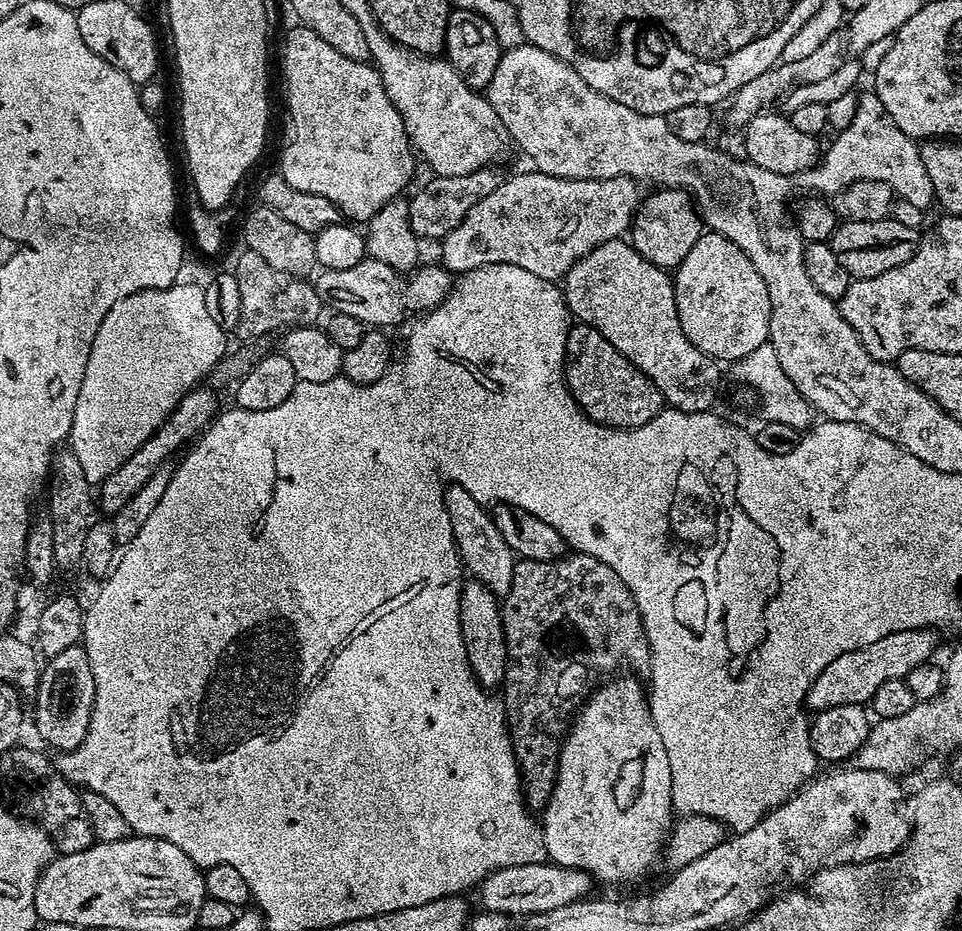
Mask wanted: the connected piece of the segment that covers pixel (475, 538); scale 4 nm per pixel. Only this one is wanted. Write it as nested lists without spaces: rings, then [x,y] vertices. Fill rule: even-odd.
[[[455,482],[449,483],[444,489],[444,505],[463,567],[472,571],[469,573],[473,579],[480,580],[495,596],[502,598],[510,590],[518,557],[510,550],[510,546],[506,546],[506,538],[498,534],[498,526],[494,526],[491,511]]]

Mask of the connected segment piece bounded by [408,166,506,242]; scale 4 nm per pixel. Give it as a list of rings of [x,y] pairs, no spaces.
[[[496,166],[479,168],[477,172],[461,176],[433,175],[432,181],[408,200],[410,226],[414,234],[424,242],[443,241],[444,236],[450,234],[450,230],[454,230],[454,226],[458,226],[458,222],[462,222],[462,218],[466,218],[466,214],[470,214],[470,210],[482,202],[482,198],[486,198],[486,194],[494,194],[494,190],[498,190],[505,178],[505,173],[500,173]]]

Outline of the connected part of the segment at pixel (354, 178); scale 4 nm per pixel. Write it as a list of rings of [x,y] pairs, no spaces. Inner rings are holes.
[[[303,26],[295,27],[284,36],[284,88],[288,91],[288,116],[292,119],[292,141],[285,146],[284,153],[280,156],[279,175],[284,176],[286,182],[290,182],[290,186],[294,186],[294,190],[306,190],[310,194],[322,194],[322,198],[330,198],[330,202],[334,202],[334,206],[338,206],[349,221],[367,222],[391,200],[397,199],[403,193],[400,191],[411,182],[412,175],[416,172],[416,160],[418,164],[417,153],[413,149],[411,140],[408,139],[404,120],[390,102],[390,98],[382,86],[382,78],[376,72],[375,67],[371,63],[346,58],[342,54],[338,54],[338,50],[334,50],[334,46],[329,46],[327,42],[322,42],[322,38],[318,38],[318,34],[314,34],[314,30]]]

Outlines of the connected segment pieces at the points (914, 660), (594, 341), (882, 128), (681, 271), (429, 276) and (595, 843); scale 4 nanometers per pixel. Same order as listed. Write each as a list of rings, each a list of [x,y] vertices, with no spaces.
[[[930,628],[898,630],[898,634],[886,634],[886,638],[870,642],[870,646],[862,646],[834,658],[834,662],[814,678],[814,686],[810,686],[808,691],[807,707],[818,713],[830,706],[867,705],[874,698],[878,686],[885,681],[905,679],[914,666],[922,666],[935,657],[932,655],[936,652],[936,635]]]
[[[573,323],[568,329],[566,338],[566,354],[564,355],[564,381],[568,383],[568,391],[572,393],[580,409],[595,424],[605,424],[607,428],[637,428],[650,422],[666,407],[665,398],[658,386],[638,368],[614,348],[594,328],[584,323]]]
[[[875,91],[859,97],[857,113],[847,128],[835,133],[836,141],[827,145],[822,159],[815,168],[803,173],[802,181],[813,193],[824,198],[831,198],[850,182],[859,180],[881,180],[891,186],[893,193],[906,202],[914,202],[914,206],[928,210],[934,204],[936,195],[930,182],[930,174],[926,174],[926,166],[922,162],[920,144],[911,136],[902,134],[898,126],[890,118],[886,106],[877,98]]]
[[[711,230],[701,234],[698,242],[694,242],[694,247],[690,249],[690,254],[686,254],[680,267],[675,269],[674,283],[682,330],[698,350],[711,356],[715,361],[737,362],[757,350],[758,346],[769,343],[772,307],[766,282],[762,274],[754,270],[754,262],[750,262],[750,258],[746,258],[743,250],[734,246],[730,238]]]
[[[365,258],[358,262],[358,266],[349,266],[347,270],[325,268],[319,273],[320,277],[315,277],[314,283],[316,293],[327,307],[329,304],[329,309],[350,314],[365,326],[384,330],[389,327],[387,324],[396,324],[411,312],[426,313],[447,298],[452,290],[454,276],[447,268],[436,264],[424,262],[405,274],[386,266],[386,262]]]
[[[619,676],[605,679],[575,713],[560,745],[556,785],[542,810],[548,860],[588,872],[593,881],[604,884],[642,879],[661,859],[674,823],[670,758],[666,758],[658,726],[654,726],[645,685],[643,688],[632,676]]]

